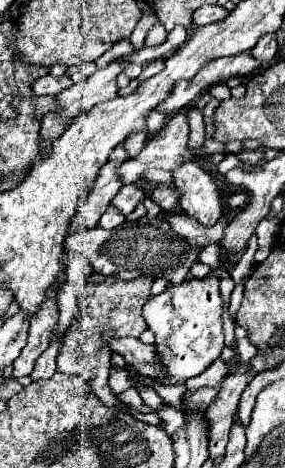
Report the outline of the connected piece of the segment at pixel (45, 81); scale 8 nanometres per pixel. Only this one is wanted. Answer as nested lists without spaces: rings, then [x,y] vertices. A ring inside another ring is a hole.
[[[67,74],[63,76],[43,76],[43,78],[37,78],[37,82],[33,82],[33,94],[35,96],[41,96],[41,94],[59,94],[61,90],[69,88],[71,86],[71,78]]]

